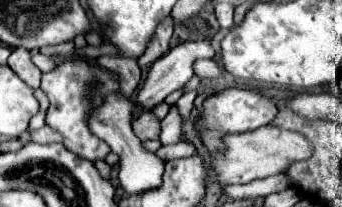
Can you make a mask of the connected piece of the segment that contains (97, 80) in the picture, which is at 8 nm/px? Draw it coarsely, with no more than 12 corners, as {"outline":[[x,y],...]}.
{"outline":[[63,62],[43,74],[47,126],[91,162],[111,148],[85,118],[119,84],[99,66]]}

